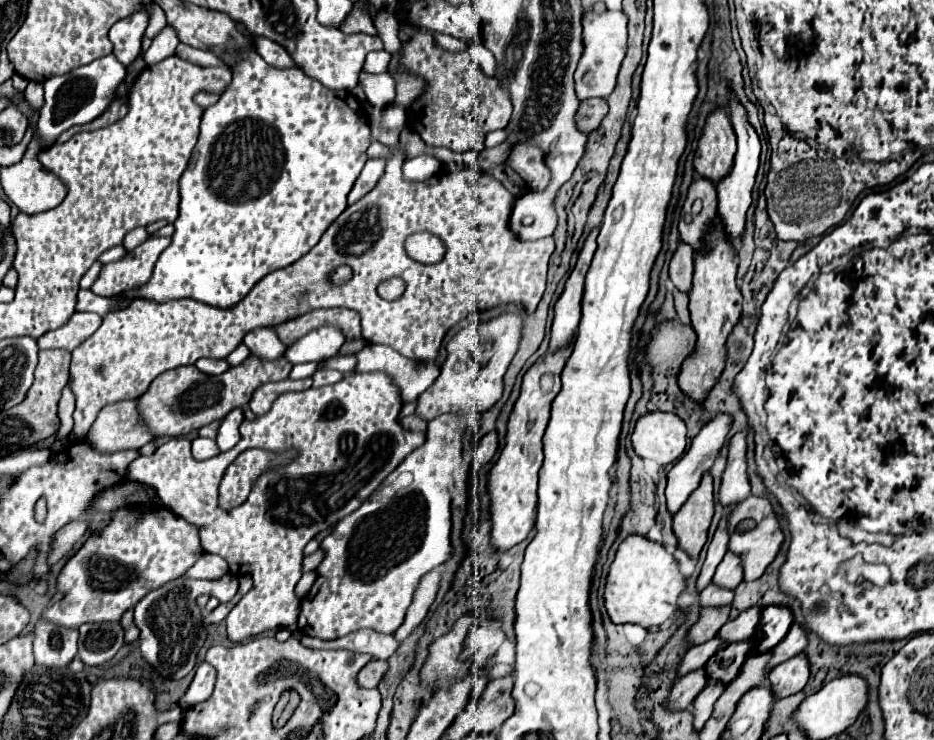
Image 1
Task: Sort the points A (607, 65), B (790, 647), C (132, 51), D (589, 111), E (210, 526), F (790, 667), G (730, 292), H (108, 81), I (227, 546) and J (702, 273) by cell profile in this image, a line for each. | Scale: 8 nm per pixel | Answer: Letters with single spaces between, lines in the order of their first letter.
A
B
C
D
E I
F
G J
H

